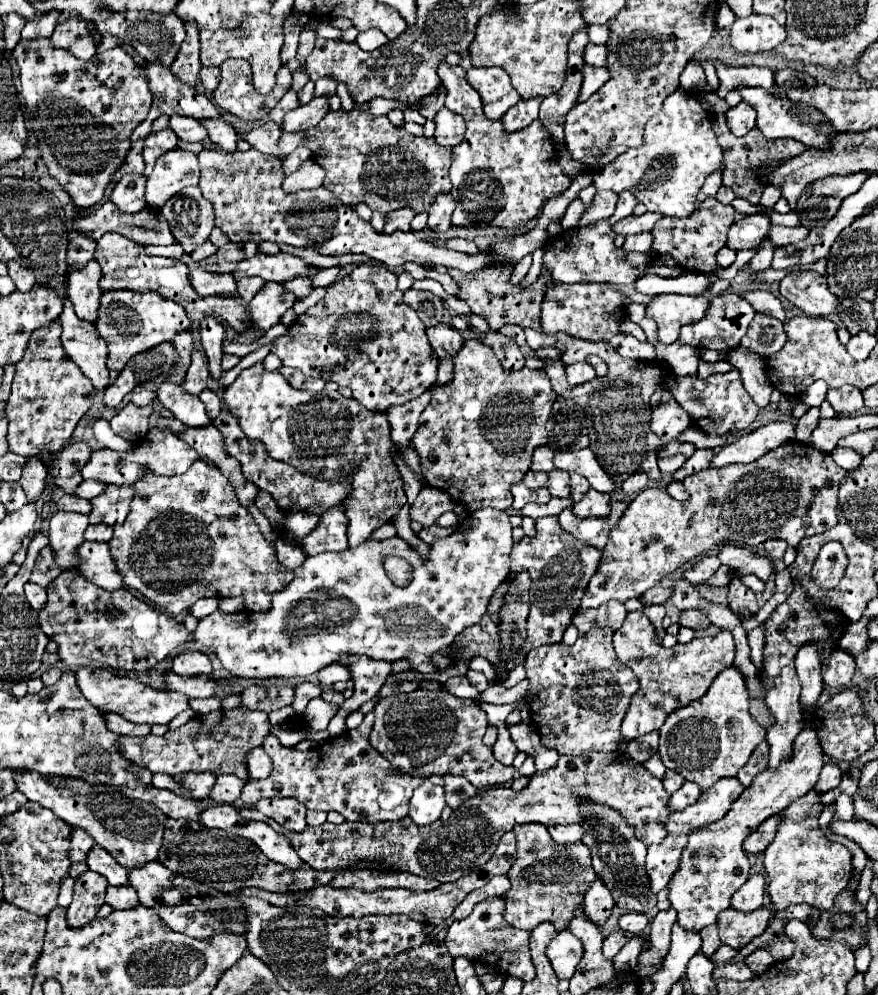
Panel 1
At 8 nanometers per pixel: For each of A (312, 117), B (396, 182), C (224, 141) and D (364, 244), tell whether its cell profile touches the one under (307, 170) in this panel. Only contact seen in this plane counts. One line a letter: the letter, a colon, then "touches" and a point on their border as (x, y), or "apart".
A: apart
B: touches (321, 167)
C: apart
D: touches (297, 191)

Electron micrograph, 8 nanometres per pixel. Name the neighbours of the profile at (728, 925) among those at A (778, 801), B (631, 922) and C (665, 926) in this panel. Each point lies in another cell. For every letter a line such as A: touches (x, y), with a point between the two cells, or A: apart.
A: touches (719, 913)
B: apart
C: apart

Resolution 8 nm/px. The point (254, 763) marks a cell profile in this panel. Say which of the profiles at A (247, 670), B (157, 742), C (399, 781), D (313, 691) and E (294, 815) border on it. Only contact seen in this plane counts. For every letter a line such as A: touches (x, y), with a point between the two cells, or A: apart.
A: apart
B: touches (246, 763)
C: touches (271, 766)
D: apart
E: apart

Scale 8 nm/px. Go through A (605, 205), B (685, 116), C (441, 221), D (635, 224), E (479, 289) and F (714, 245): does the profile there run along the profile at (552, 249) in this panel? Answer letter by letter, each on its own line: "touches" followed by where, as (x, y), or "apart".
A: touches (606, 217)
B: touches (631, 193)
C: apart
D: touches (617, 222)
E: touches (549, 273)
F: touches (630, 263)

